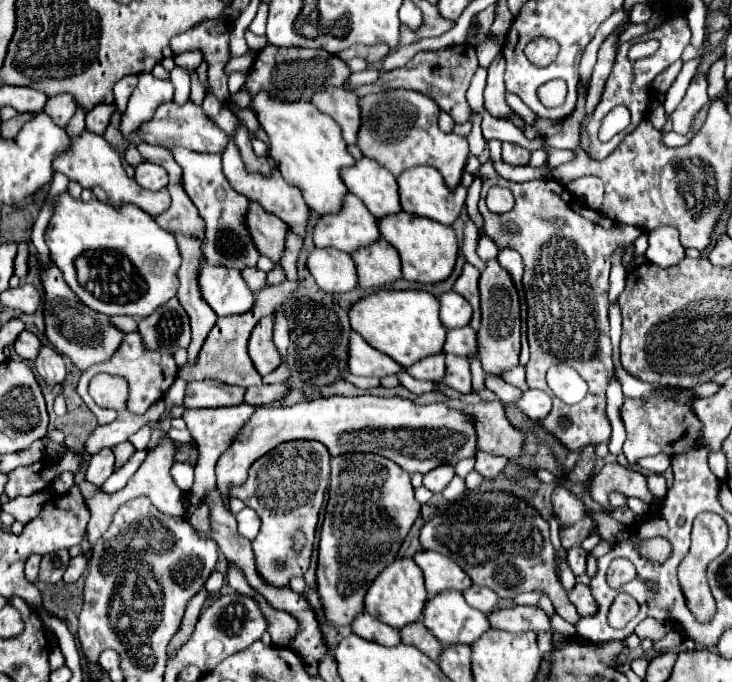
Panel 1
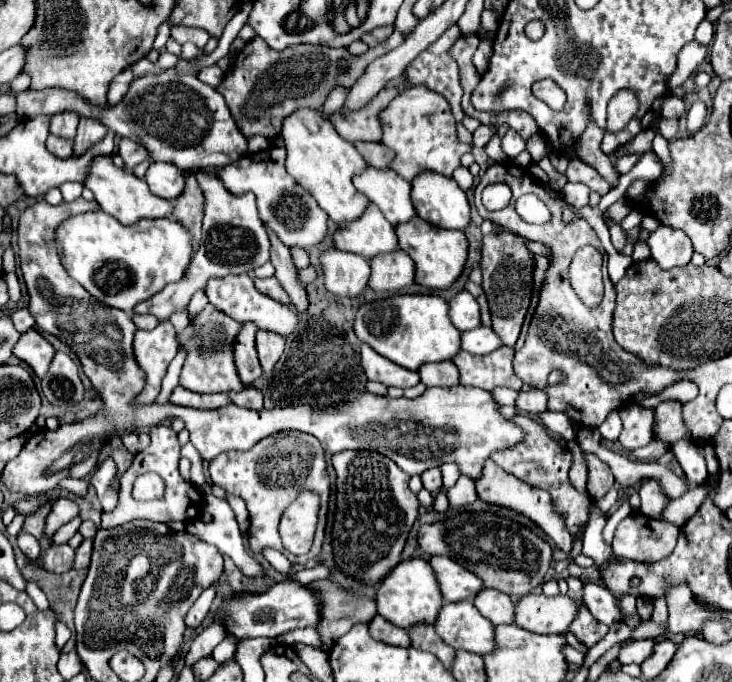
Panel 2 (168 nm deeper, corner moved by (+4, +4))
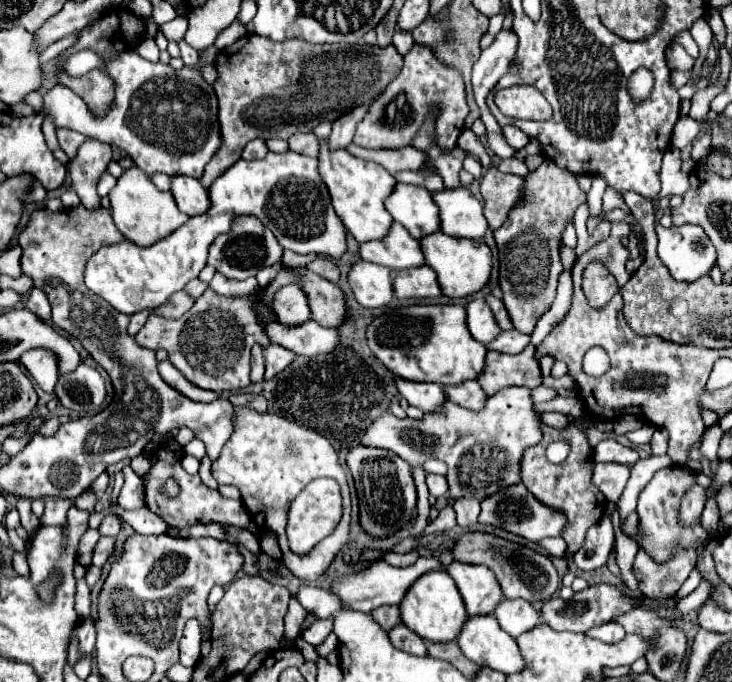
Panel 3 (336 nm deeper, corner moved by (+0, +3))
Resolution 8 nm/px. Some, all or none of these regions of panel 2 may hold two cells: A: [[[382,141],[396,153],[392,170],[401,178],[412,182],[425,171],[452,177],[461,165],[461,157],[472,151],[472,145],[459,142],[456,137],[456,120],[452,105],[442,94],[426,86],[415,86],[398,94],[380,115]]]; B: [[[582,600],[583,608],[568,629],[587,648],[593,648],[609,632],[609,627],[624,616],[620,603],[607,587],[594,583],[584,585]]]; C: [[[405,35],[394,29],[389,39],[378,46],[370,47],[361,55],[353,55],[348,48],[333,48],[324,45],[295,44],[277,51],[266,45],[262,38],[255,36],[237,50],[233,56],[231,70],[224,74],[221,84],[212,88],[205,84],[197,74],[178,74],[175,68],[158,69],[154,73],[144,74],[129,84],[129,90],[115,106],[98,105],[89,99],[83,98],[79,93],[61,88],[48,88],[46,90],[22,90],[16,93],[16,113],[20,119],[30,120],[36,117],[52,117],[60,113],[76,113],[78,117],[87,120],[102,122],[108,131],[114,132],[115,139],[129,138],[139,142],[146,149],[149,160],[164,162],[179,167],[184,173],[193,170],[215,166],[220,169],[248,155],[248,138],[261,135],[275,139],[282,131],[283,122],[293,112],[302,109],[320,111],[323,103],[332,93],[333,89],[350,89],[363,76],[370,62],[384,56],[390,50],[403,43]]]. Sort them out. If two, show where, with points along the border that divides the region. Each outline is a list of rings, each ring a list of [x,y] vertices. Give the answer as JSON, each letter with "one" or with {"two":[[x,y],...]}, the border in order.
{"A":"one","B":{"two":[[583,608],[585,607],[608,627]]},"C":{"two":[[215,88],[224,99],[236,126],[247,139]]}}

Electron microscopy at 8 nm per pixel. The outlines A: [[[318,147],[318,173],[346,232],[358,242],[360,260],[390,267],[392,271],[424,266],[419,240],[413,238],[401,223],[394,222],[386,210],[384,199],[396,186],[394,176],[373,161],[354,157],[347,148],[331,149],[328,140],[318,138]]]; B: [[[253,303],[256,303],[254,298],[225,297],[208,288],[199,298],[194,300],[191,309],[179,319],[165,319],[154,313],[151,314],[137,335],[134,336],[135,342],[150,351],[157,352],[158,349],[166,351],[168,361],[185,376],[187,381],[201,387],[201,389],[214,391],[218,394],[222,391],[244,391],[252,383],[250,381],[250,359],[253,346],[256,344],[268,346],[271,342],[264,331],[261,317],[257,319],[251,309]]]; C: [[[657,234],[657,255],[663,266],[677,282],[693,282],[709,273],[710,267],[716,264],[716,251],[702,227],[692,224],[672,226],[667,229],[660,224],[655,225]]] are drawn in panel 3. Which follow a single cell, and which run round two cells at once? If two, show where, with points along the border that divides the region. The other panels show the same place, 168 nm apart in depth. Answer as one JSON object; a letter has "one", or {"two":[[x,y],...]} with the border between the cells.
{"A":{"two":[[393,222],[388,226],[384,237],[358,244]]},"B":"one","C":"one"}

